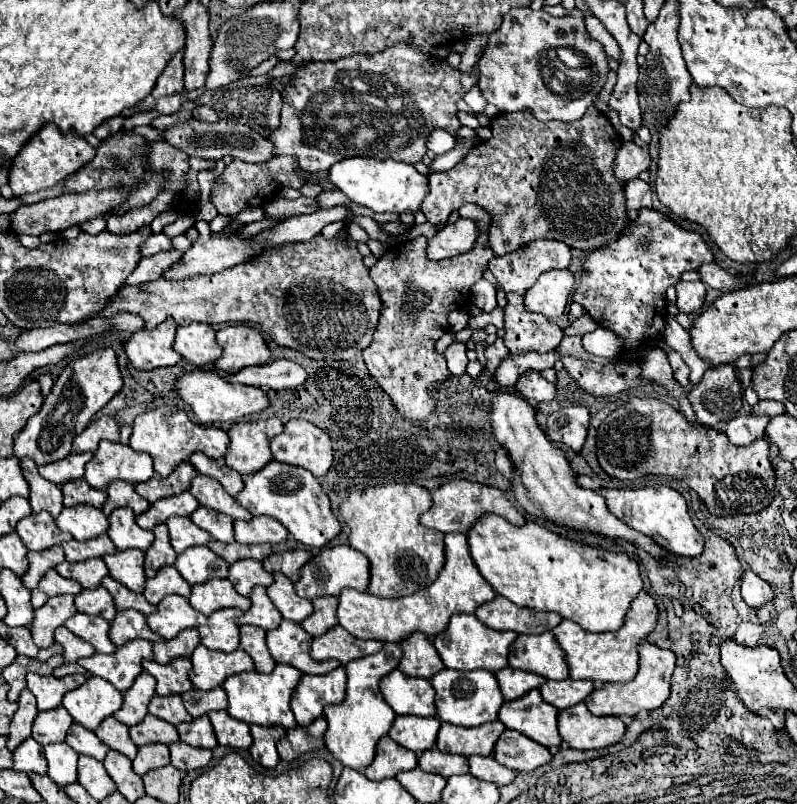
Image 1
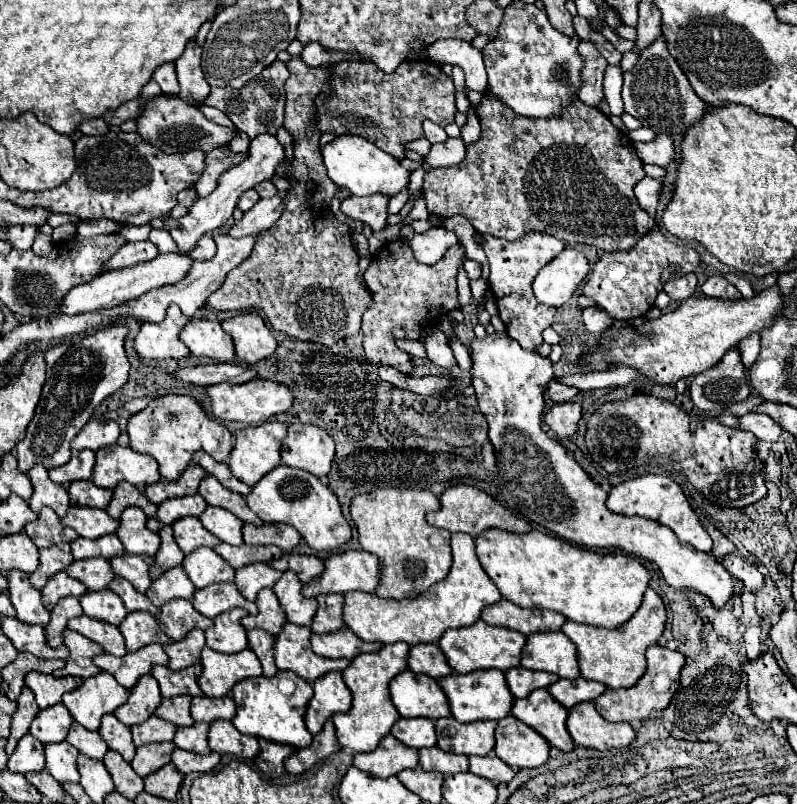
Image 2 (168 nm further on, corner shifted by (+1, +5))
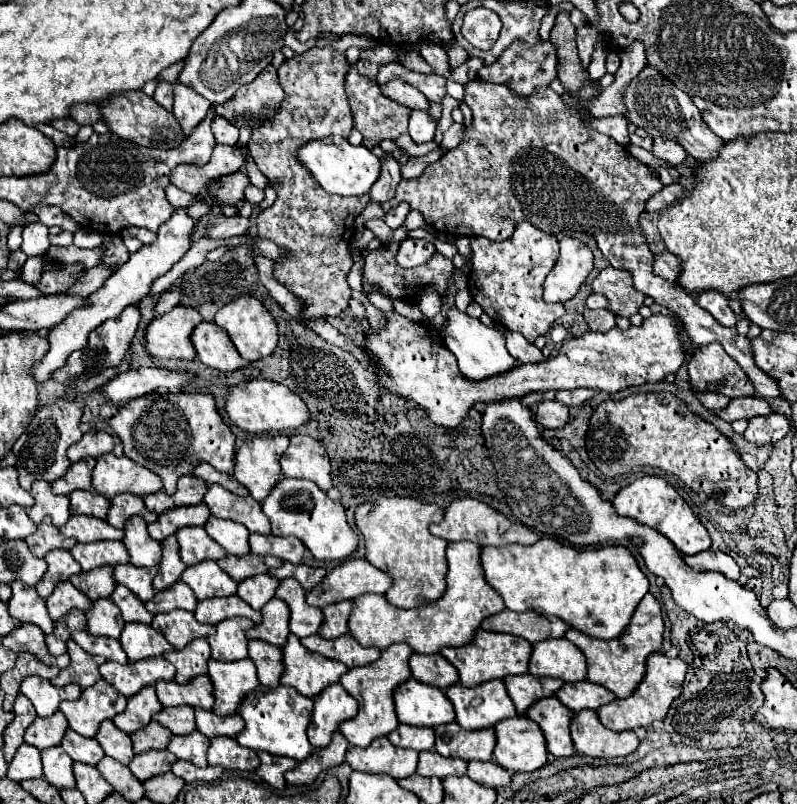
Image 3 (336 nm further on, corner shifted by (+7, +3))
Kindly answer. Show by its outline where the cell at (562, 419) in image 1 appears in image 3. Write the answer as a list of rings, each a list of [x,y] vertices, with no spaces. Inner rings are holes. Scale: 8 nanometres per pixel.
[[[542,401],[536,409],[536,423],[546,429],[560,429],[568,423],[568,407],[558,401]]]

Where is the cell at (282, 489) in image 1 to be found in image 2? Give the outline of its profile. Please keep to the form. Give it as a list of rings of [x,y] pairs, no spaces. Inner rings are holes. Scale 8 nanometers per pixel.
[[[288,465],[272,469],[272,473],[252,487],[252,493],[246,497],[246,501],[264,523],[292,525],[316,551],[334,551],[352,537],[352,527],[342,515],[338,497],[318,477],[312,477],[302,469],[292,469]]]

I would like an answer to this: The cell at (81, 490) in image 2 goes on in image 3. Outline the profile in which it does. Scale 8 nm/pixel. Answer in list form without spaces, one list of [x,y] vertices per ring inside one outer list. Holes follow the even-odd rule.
[[[72,491],[70,493],[70,513],[72,515],[94,515],[106,519],[110,501],[96,491]]]

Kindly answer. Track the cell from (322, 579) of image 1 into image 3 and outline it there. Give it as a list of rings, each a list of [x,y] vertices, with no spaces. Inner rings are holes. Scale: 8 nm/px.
[[[348,559],[334,567],[324,581],[306,593],[306,603],[314,607],[326,607],[342,599],[354,599],[362,593],[386,593],[392,585],[392,579],[370,565],[366,559]]]

